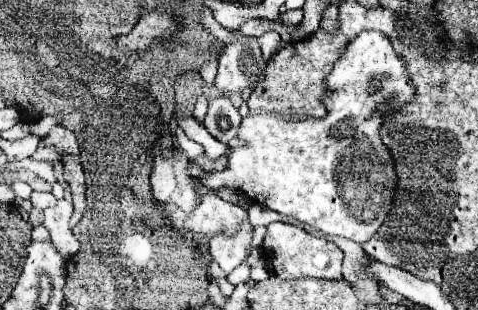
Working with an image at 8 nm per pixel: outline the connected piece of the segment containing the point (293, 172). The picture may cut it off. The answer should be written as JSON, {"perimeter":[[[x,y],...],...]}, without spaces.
{"perimeter":[[[361,31],[353,41],[349,41],[325,77],[323,85],[323,103],[327,107],[327,115],[323,119],[283,119],[275,111],[261,111],[255,115],[249,113],[243,117],[237,135],[245,145],[231,149],[229,167],[221,173],[205,177],[203,183],[213,189],[239,189],[251,201],[293,217],[325,235],[339,235],[357,243],[365,243],[385,221],[397,191],[395,163],[391,151],[381,141],[383,115],[397,105],[403,107],[411,103],[417,95],[417,87],[411,81],[407,63],[401,55],[397,55],[391,39],[381,31]]]}

